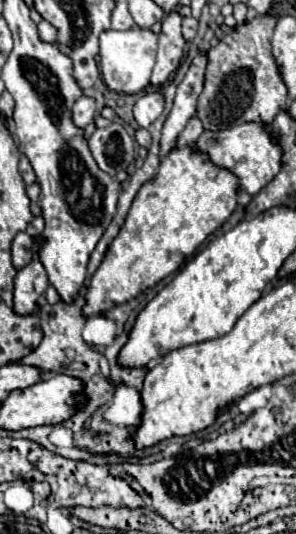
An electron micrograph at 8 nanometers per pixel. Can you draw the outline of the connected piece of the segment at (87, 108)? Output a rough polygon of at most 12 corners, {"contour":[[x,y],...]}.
{"contour":[[77,99],[73,121],[85,127],[95,119],[95,99]]}

